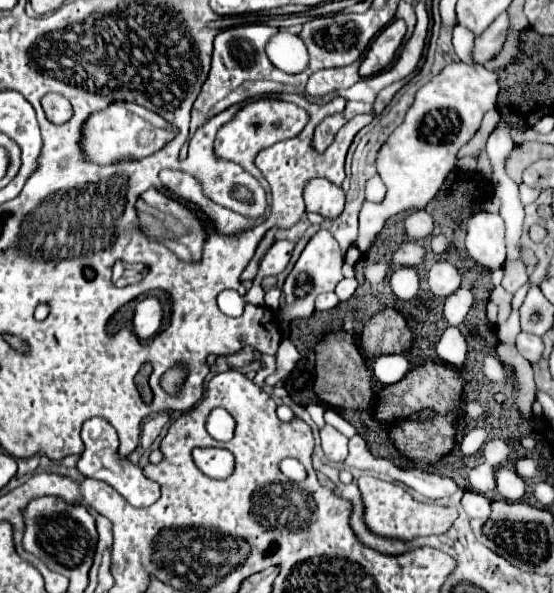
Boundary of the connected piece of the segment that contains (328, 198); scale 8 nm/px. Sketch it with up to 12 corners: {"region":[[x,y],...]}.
{"region":[[325,178],[305,184],[305,212],[337,218],[345,192]]}

